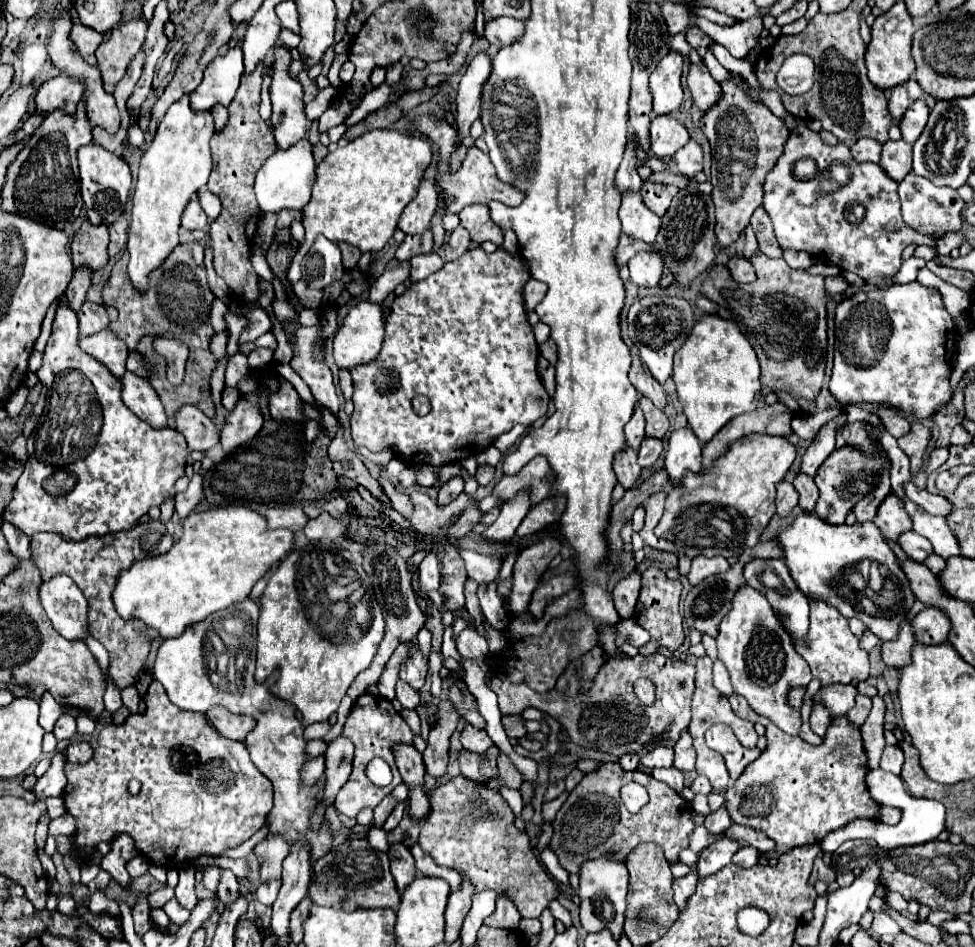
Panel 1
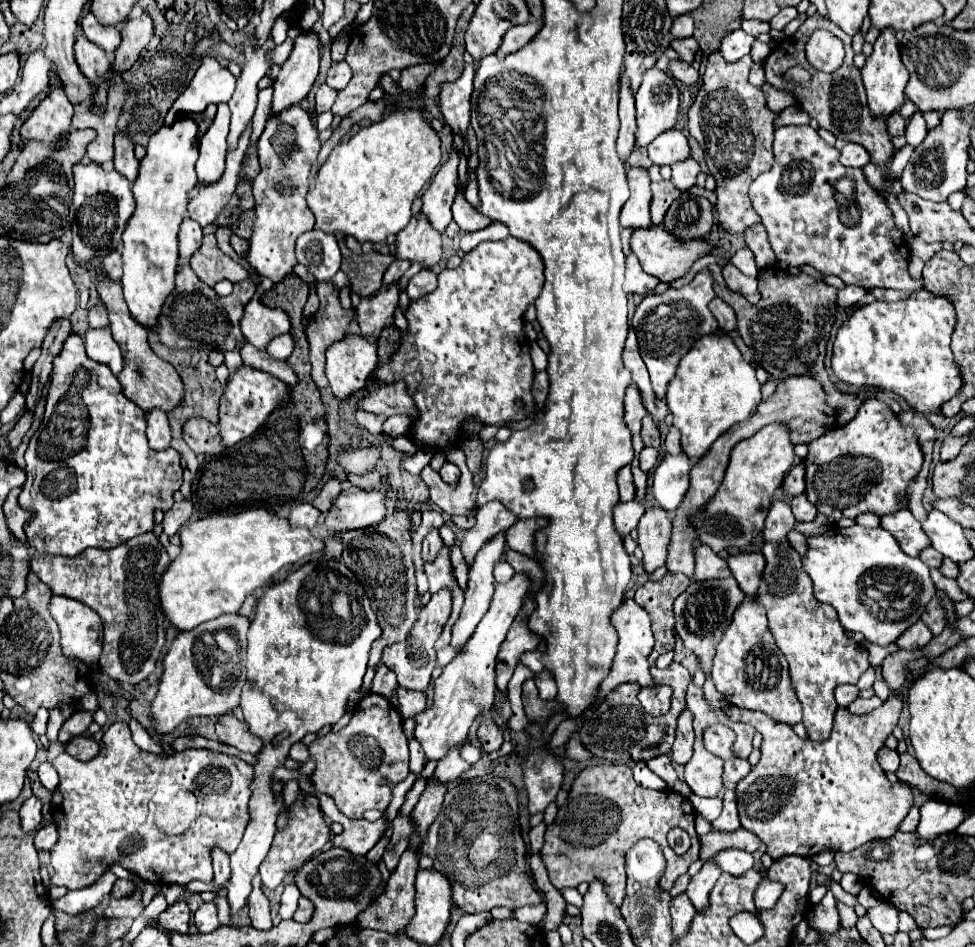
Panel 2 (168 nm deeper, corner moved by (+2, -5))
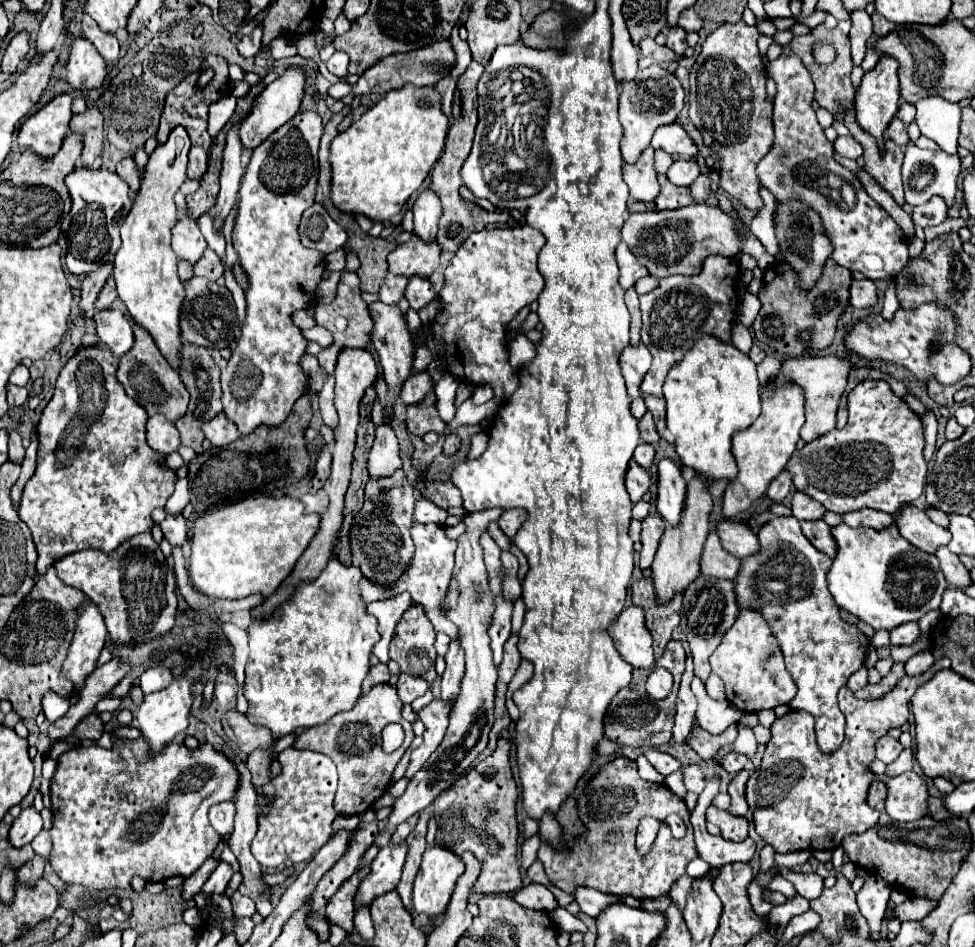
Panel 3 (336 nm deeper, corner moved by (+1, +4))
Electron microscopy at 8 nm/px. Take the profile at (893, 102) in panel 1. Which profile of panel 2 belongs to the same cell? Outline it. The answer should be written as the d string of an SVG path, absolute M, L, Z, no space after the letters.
M894 112L894 116L888 116L888 118L886 118L886 126L888 126L890 136L900 136L900 134L904 134L906 120L902 118L900 112Z

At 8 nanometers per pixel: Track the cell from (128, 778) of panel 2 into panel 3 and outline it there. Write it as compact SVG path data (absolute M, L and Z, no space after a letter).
M143 739L117 741L111 749L99 745L73 747L59 757L57 771L51 779L51 811L55 819L49 831L53 841L49 863L65 883L83 885L91 891L131 891L129 883L133 877L141 877L147 883L165 881L175 875L189 877L215 849L215 833L211 833L207 813L195 811L207 797L211 801L211 795L217 795L223 789L225 793L229 789L229 799L233 799L237 769L223 753L215 751L213 745L187 749L185 745L169 743L153 759L147 757Z

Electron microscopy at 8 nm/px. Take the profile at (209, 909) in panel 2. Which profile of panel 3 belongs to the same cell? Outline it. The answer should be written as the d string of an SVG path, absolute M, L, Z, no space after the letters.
M221 861L221 863L217 865L217 869L211 873L211 877L207 879L207 883L203 885L201 891L203 891L205 895L221 895L221 893L225 893L225 887L227 887L231 875L233 875L231 865L225 863L225 861Z

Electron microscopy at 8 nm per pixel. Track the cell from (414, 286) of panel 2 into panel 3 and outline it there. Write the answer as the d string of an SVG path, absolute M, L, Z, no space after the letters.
M413 277L413 279L409 279L405 297L407 297L411 309L419 311L421 307L425 307L427 303L431 303L435 299L435 291L433 291L431 281L427 281L423 277Z

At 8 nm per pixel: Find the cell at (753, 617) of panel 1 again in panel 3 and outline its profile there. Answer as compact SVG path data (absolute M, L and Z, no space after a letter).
M745 609L739 613L733 627L725 633L721 645L715 649L709 661L713 673L723 679L727 701L739 711L755 713L761 709L775 709L779 705L789 705L795 697L797 687L791 679L791 673L785 669L777 639L771 635L771 629L767 627L763 615L759 615L759 611L755 609Z

